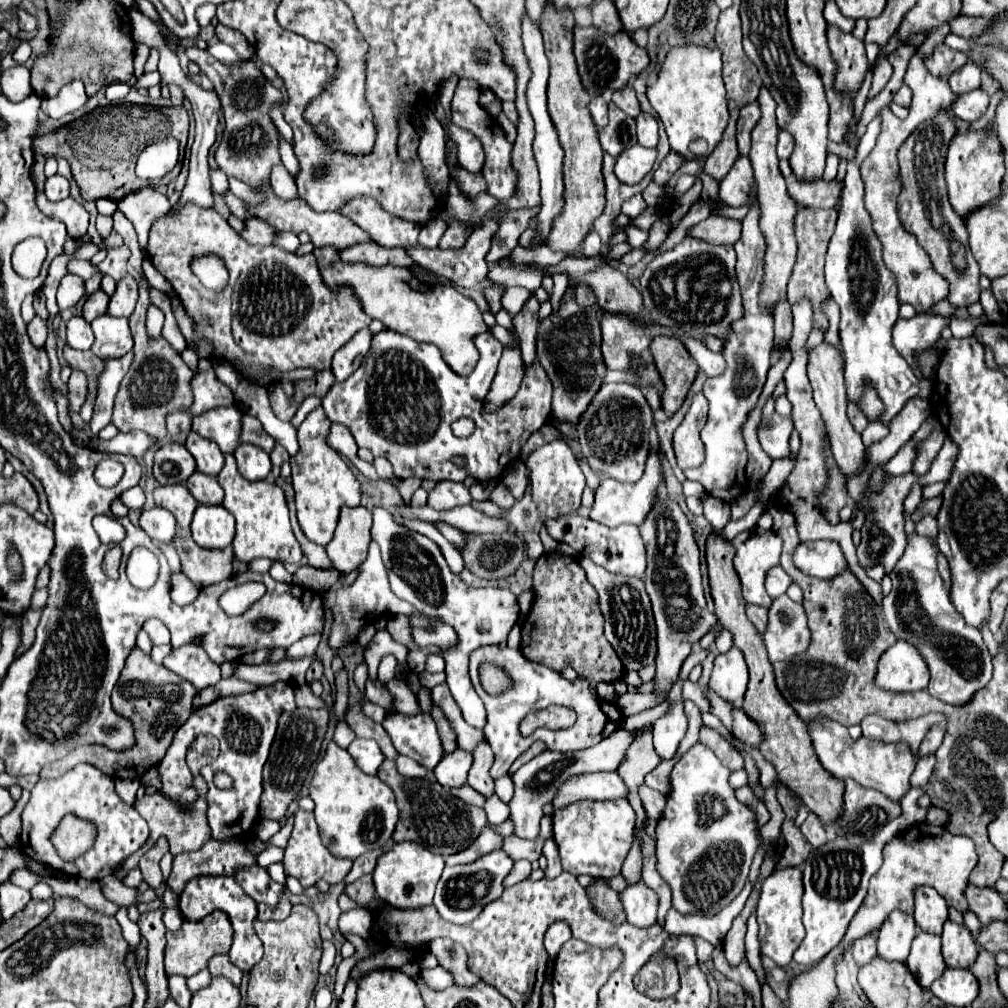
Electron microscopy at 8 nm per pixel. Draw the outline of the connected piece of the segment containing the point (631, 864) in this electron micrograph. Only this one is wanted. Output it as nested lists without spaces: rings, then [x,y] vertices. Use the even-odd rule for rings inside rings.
[[[634,840],[632,850],[628,852],[624,864],[622,864],[622,876],[628,886],[640,882],[640,870],[642,870],[642,854],[640,854],[640,840]]]

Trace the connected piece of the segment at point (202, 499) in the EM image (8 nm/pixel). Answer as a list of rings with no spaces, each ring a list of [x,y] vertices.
[[[196,472],[188,482],[186,482],[190,494],[200,502],[200,504],[222,504],[224,490],[218,484],[216,476],[208,476],[202,472]]]

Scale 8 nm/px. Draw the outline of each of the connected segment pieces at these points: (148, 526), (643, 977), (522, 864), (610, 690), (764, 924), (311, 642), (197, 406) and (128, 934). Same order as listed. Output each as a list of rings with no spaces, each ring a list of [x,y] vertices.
[[[154,506],[152,510],[142,510],[140,528],[154,542],[170,542],[176,534],[176,520],[168,510],[164,510],[160,506]]]
[[[656,954],[640,972],[634,976],[634,986],[648,998],[668,998],[680,988],[678,970],[674,960],[664,954]]]
[[[516,860],[514,866],[512,866],[512,872],[504,878],[504,884],[502,884],[502,886],[504,886],[504,888],[514,886],[514,884],[526,880],[528,876],[530,876],[530,862],[528,862],[528,860]]]
[[[600,682],[596,685],[597,696],[605,701],[612,702],[615,697],[615,690],[612,683]]]
[[[784,868],[772,872],[762,882],[762,892],[758,900],[758,926],[760,926],[760,952],[770,956],[778,966],[786,966],[792,960],[794,950],[798,948],[800,940],[804,938],[804,926],[802,926],[802,870],[796,868]]]
[[[320,634],[316,636],[308,636],[304,640],[298,640],[296,644],[292,644],[288,650],[286,650],[286,656],[288,658],[300,658],[300,656],[306,656],[306,654],[314,654],[318,644],[320,644]]]
[[[214,370],[196,372],[192,380],[192,390],[194,390],[194,404],[190,407],[191,413],[203,413],[204,410],[220,404],[234,404],[230,388],[216,378]]]
[[[120,906],[120,910],[118,910],[118,922],[120,922],[120,926],[122,926],[122,934],[124,934],[124,938],[128,940],[132,952],[136,952],[138,942],[140,942],[140,930],[138,930],[138,924],[134,924],[134,922],[126,916],[126,906]]]

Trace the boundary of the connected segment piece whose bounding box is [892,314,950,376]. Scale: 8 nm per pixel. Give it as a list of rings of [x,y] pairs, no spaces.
[[[916,314],[910,320],[898,320],[892,330],[894,348],[900,352],[904,360],[912,366],[912,370],[920,374],[920,368],[916,364],[914,352],[916,350],[928,350],[932,344],[940,338],[940,330],[950,324],[950,318],[938,316],[938,314]]]

